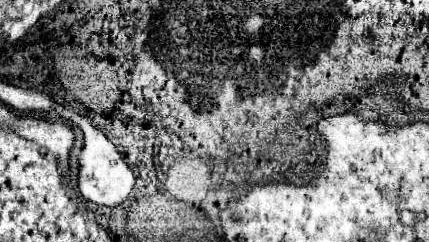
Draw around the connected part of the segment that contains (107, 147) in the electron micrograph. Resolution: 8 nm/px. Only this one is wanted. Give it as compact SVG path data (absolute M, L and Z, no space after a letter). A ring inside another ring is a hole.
M85 117L83 125L80 123L80 129L84 133L84 147L78 157L78 189L80 189L82 197L86 197L88 201L94 201L94 203L106 205L106 207L116 207L128 199L130 189L134 187L134 173L124 163L116 145L102 131L92 127L92 123Z

